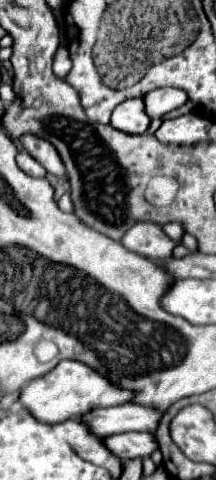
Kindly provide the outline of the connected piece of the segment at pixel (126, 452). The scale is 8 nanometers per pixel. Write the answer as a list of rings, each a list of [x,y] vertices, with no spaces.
[[[120,433],[106,437],[104,443],[114,455],[122,459],[146,459],[160,447],[156,435],[152,433]]]

